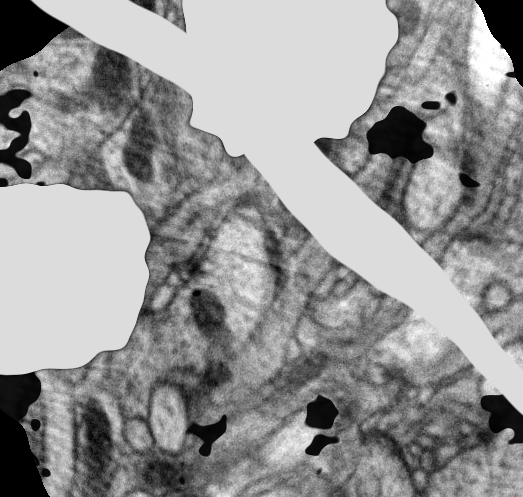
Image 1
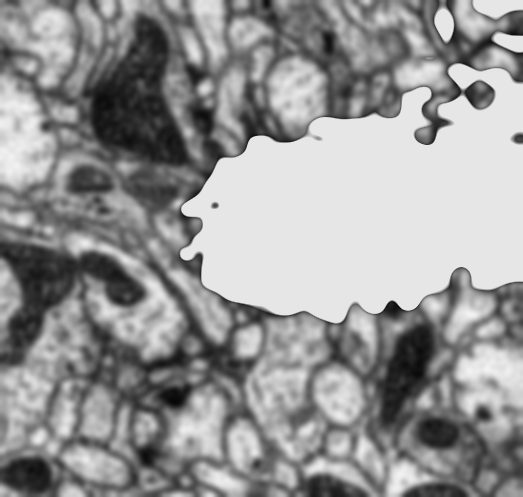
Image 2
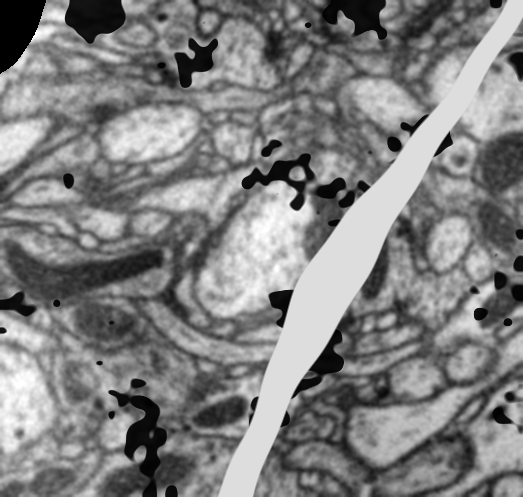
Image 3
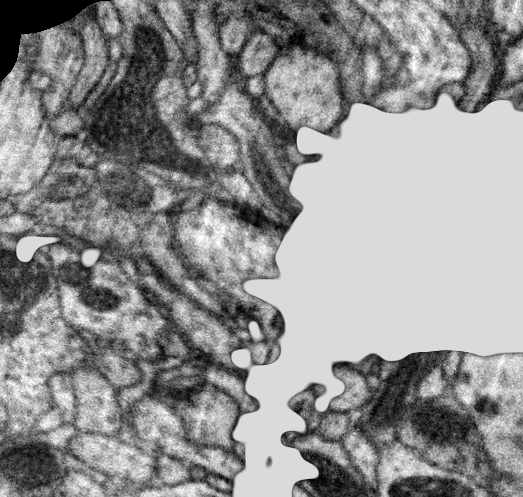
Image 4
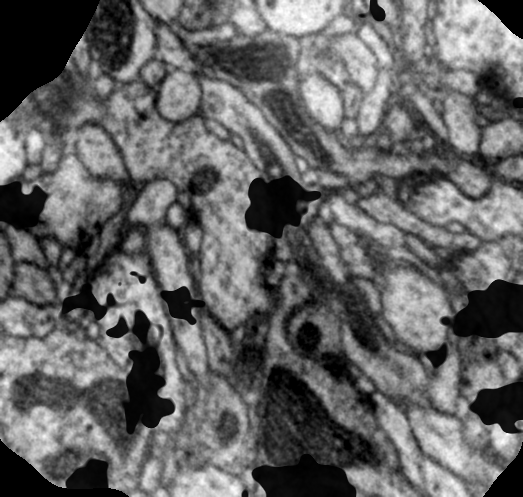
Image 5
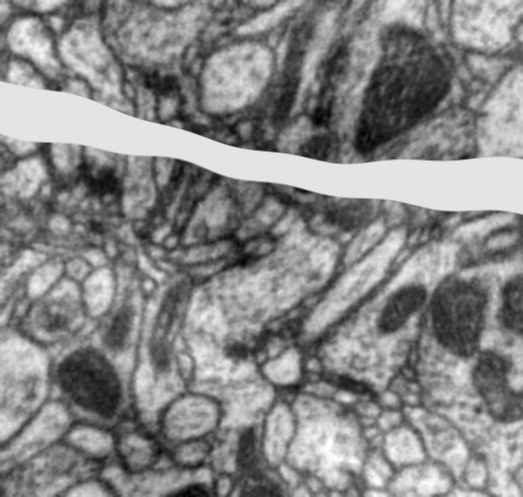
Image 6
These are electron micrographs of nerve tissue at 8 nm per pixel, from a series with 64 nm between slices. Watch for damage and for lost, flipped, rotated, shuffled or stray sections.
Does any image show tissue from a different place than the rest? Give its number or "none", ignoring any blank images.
none

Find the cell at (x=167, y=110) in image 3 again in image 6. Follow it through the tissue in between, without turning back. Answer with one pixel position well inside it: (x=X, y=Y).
(x=231, y=81)

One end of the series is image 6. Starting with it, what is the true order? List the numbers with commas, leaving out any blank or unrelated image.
6, 5, 2, 4, 1, 3

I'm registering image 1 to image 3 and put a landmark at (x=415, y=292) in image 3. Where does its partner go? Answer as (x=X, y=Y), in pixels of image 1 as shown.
(x=159, y=349)

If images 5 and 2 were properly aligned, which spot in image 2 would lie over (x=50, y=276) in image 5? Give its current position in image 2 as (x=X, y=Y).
(x=118, y=408)

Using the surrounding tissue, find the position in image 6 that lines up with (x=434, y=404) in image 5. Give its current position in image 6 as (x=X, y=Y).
(x=303, y=13)

